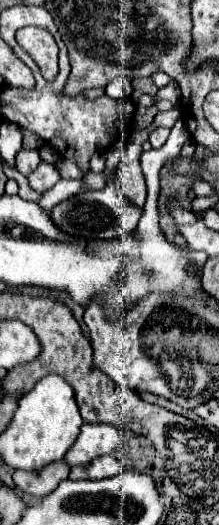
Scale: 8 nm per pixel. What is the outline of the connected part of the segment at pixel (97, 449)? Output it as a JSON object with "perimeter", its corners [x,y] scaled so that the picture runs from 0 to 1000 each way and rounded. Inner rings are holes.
{"perimeter":[[[374,808],[374,823],[338,850],[301,861],[292,880],[311,888],[411,884],[438,869],[511,865],[548,846],[557,830],[521,811],[493,808]]]}

